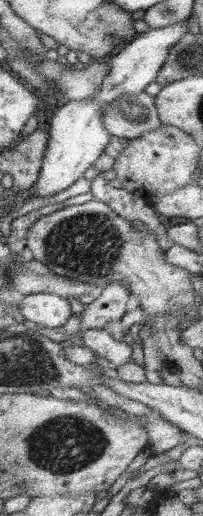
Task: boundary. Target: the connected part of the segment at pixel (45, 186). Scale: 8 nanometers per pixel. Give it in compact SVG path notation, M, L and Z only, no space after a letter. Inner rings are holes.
M179 22L173 26L165 26L161 30L149 30L145 34L135 36L127 46L121 46L117 52L109 56L111 68L103 84L99 86L99 92L95 94L95 98L89 98L87 102L59 104L57 110L45 118L43 126L45 126L45 132L49 134L49 140L43 150L35 184L31 186L31 194L27 194L27 200L53 198L55 194L67 190L73 182L85 178L85 172L95 164L97 156L105 150L107 142L111 140L111 134L103 126L103 114L107 112L103 112L101 106L107 108L107 102L113 102L123 92L137 94L137 92L143 92L143 88L149 82L155 82L155 78L161 76L161 66L167 60L169 48L185 34L187 30L183 28L183 22Z

